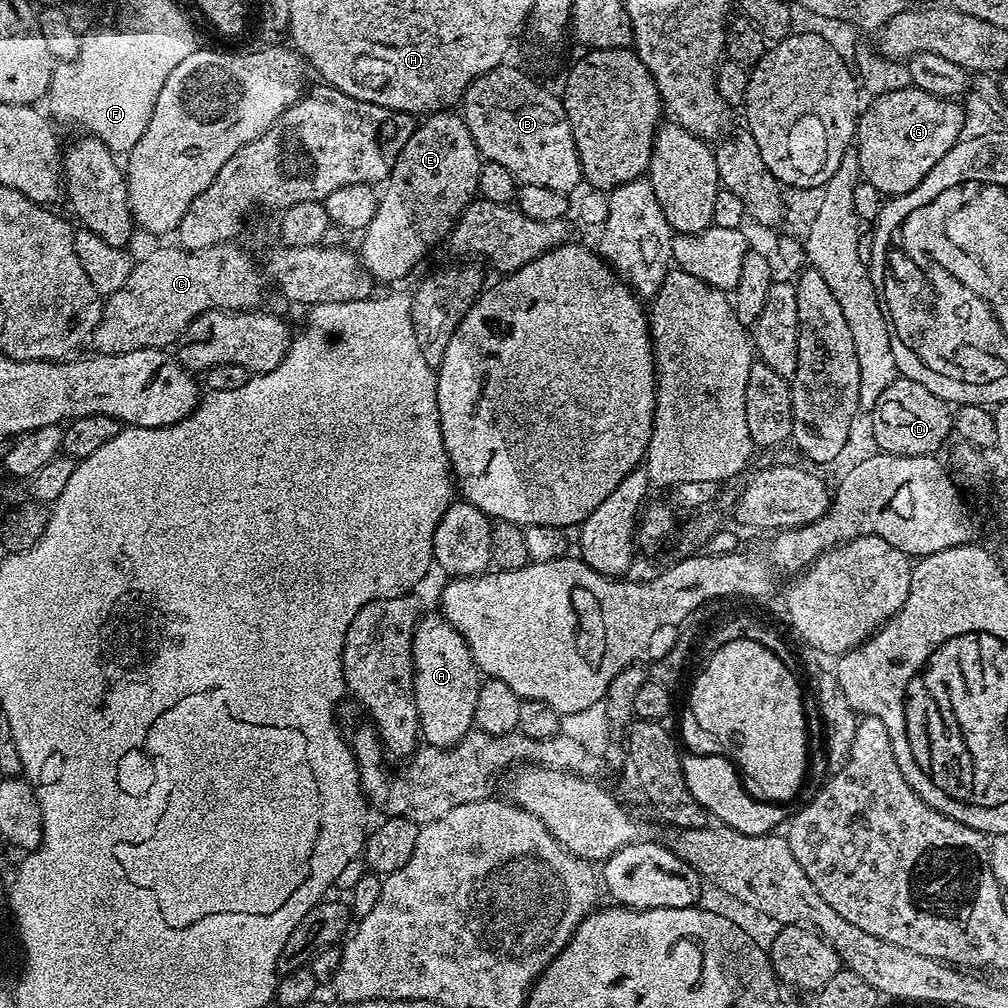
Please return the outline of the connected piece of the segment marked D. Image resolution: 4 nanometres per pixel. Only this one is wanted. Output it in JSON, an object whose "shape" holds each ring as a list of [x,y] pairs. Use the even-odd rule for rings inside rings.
{"shape":[[[897,377],[897,379],[884,390],[879,402],[871,411],[872,434],[881,453],[892,456],[929,456],[939,453],[944,442],[954,432],[954,412],[947,400],[932,394],[926,386],[914,382],[913,379]]]}

